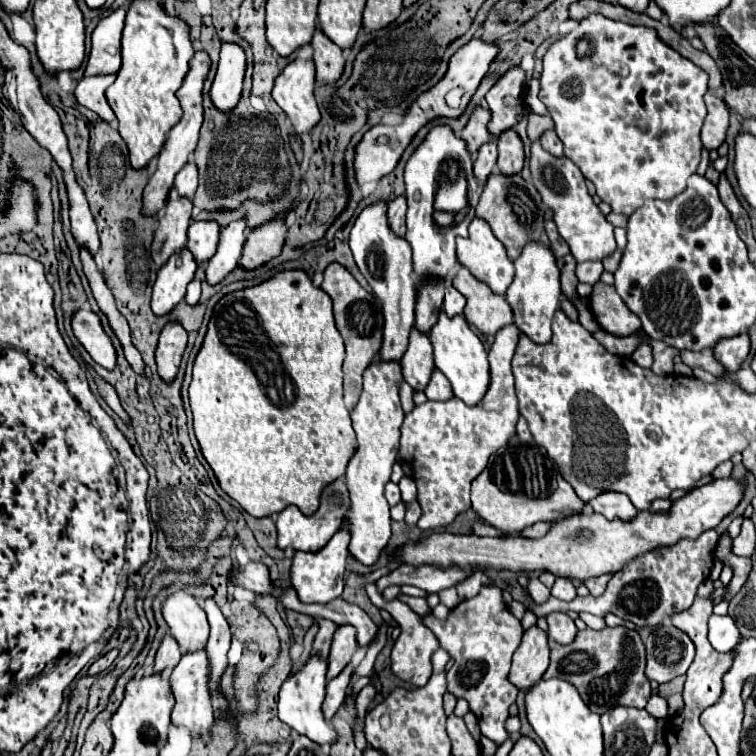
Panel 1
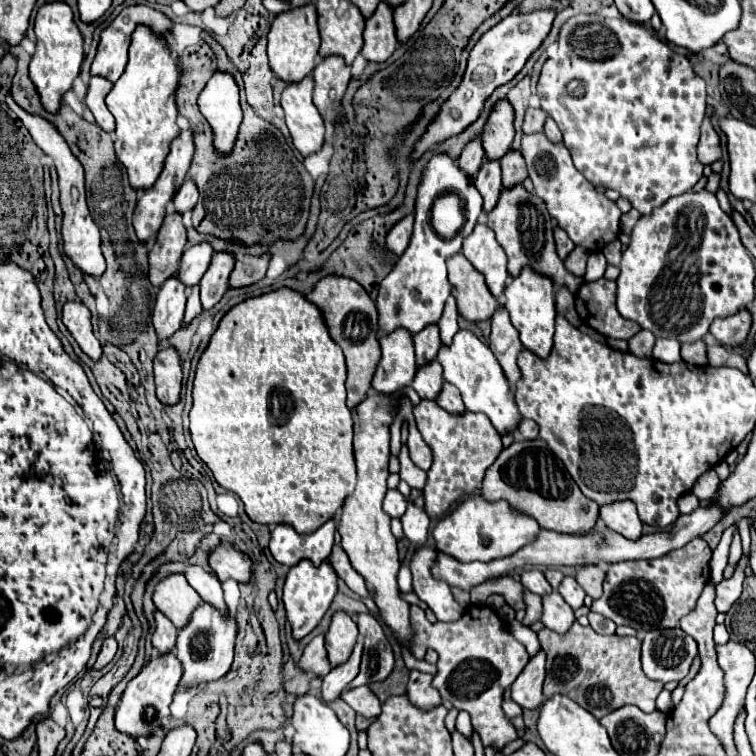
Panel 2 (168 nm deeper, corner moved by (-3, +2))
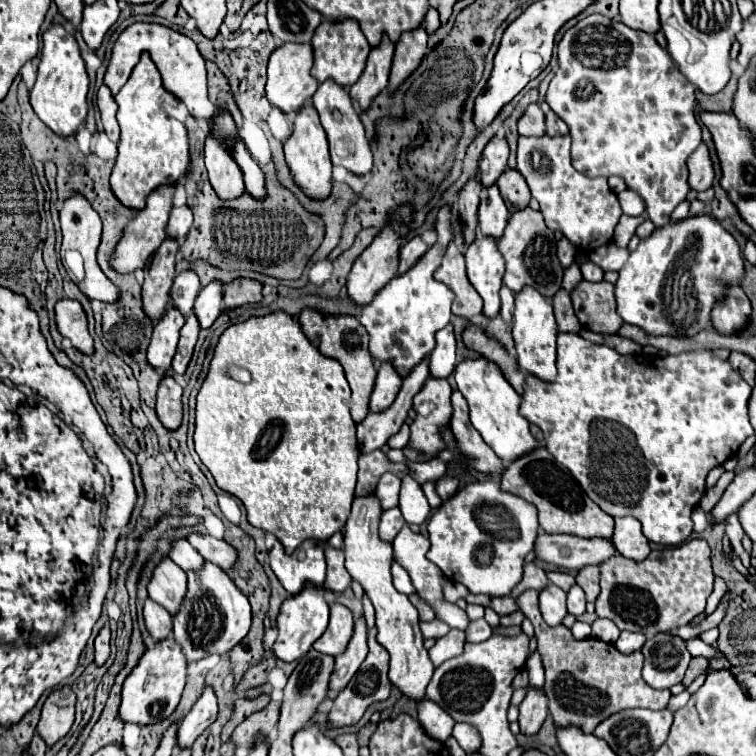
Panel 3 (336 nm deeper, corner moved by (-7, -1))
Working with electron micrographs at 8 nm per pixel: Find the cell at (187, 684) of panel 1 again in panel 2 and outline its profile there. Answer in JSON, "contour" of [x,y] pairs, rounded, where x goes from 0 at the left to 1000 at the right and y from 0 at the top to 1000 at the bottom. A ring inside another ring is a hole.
{"contour":[[[266,796],[261,807],[255,807],[255,815],[245,831],[237,833],[231,865],[242,878],[242,899],[237,907],[250,905],[274,905],[292,894],[298,894],[308,876],[308,860],[311,860],[311,844],[313,844],[313,823],[306,812],[287,810],[276,796]]]}

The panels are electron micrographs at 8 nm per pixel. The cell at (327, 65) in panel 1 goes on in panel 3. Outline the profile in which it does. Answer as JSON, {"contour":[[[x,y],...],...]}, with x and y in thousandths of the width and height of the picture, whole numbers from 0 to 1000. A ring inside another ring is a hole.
{"contour":[[[433,104],[422,112],[422,118],[414,126],[414,142],[422,147],[425,165],[433,176],[435,194],[438,194],[438,213],[440,218],[454,218],[459,226],[470,231],[483,231],[493,221],[493,205],[488,197],[488,187],[483,181],[480,163],[475,160],[472,147],[464,142],[462,120],[451,112],[446,112],[440,104]]]}

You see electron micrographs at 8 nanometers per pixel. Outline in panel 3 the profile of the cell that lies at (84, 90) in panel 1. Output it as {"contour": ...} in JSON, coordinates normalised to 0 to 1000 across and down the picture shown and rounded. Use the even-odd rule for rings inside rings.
{"contour":[[[134,112],[131,120],[128,120],[128,142],[134,147],[134,163],[136,163],[136,171],[139,171],[142,181],[149,189],[155,189],[157,187],[157,165],[155,165],[155,157],[152,157],[155,139],[149,134],[149,123],[139,112]]]}

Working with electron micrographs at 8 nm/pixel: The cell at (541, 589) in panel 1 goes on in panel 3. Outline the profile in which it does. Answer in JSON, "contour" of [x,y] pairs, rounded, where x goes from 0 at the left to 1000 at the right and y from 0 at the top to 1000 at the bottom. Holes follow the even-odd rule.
{"contour":[[[697,745],[694,755],[692,755],[692,766],[689,771],[676,782],[676,790],[687,790],[692,782],[697,779],[708,779],[708,782],[718,782],[726,774],[726,766],[721,761],[721,755],[716,750],[710,750],[708,745]]]}

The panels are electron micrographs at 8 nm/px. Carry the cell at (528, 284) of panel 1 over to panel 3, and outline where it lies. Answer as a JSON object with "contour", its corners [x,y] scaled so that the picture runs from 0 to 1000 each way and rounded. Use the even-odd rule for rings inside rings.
{"contour":[[[694,377],[687,388],[681,388],[681,414],[679,414],[679,448],[684,459],[684,480],[697,488],[700,493],[710,496],[718,504],[731,504],[737,496],[734,488],[734,446],[737,446],[737,427],[731,417],[729,398],[708,385],[705,380]]]}

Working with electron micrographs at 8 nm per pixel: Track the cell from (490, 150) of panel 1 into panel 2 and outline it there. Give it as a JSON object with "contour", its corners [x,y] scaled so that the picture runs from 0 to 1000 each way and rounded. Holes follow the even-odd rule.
{"contour":[[[642,212],[636,220],[636,228],[626,238],[628,249],[639,259],[639,280],[649,280],[663,259],[663,222],[660,214]]]}

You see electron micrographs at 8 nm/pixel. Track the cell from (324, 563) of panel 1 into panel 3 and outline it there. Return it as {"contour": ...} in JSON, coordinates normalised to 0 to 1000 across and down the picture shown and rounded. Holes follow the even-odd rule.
{"contour":[[[403,771],[403,776],[396,784],[382,787],[374,795],[372,808],[369,808],[369,816],[366,816],[369,843],[366,843],[366,848],[361,853],[361,861],[364,861],[364,869],[366,872],[393,874],[425,843],[425,837],[433,832],[433,824],[435,824],[435,800],[430,795],[430,787],[433,784],[435,784],[435,779],[430,779],[425,774]]]}

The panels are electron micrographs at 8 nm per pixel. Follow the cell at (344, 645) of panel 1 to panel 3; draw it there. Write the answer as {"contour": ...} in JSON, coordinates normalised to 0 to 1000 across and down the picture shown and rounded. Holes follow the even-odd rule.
{"contour":[[[438,798],[438,819],[435,819],[435,829],[433,835],[425,840],[425,845],[419,845],[419,851],[414,851],[414,858],[446,869],[451,864],[456,864],[464,843],[467,843],[467,811],[451,800],[451,798]]]}

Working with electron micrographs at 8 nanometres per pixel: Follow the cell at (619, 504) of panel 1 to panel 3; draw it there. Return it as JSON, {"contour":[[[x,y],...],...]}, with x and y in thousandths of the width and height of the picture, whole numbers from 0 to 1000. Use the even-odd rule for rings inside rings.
{"contour":[[[816,684],[813,687],[811,718],[824,737],[832,737],[840,742],[853,739],[861,731],[858,716],[848,705],[848,692],[840,684]]]}

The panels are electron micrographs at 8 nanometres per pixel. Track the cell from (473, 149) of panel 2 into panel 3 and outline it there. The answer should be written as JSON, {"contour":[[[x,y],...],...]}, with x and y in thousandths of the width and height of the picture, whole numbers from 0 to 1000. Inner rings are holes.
{"contour":[[[623,234],[615,247],[607,253],[604,261],[604,274],[607,274],[607,284],[615,292],[615,319],[623,321],[628,316],[628,306],[631,306],[631,274],[634,274],[634,258],[636,258],[636,239],[631,234]]]}

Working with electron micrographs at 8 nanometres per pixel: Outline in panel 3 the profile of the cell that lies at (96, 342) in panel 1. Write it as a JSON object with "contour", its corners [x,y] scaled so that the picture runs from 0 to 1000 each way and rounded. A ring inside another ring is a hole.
{"contour":[[[81,396],[73,403],[73,422],[75,422],[75,435],[83,446],[94,448],[97,459],[102,459],[112,470],[123,470],[123,446],[118,443],[115,435],[115,417],[107,406],[104,398],[97,396]]]}

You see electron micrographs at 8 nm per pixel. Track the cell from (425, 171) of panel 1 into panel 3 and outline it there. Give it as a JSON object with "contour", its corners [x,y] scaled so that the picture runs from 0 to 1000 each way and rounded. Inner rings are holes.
{"contour":[[[586,271],[575,292],[578,319],[565,329],[565,335],[533,364],[525,364],[504,385],[496,388],[493,398],[480,409],[478,427],[491,443],[488,464],[501,478],[520,478],[530,499],[536,499],[546,483],[565,472],[575,459],[575,440],[589,433],[597,422],[597,401],[602,396],[599,385],[578,372],[573,361],[583,353],[591,324],[599,319],[602,308],[612,311],[612,295],[597,271]]]}

